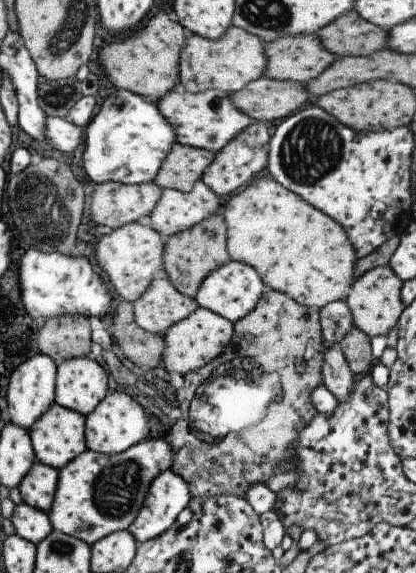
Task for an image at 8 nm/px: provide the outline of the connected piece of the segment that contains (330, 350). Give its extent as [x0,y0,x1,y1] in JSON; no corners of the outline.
[320,345,353,401]

